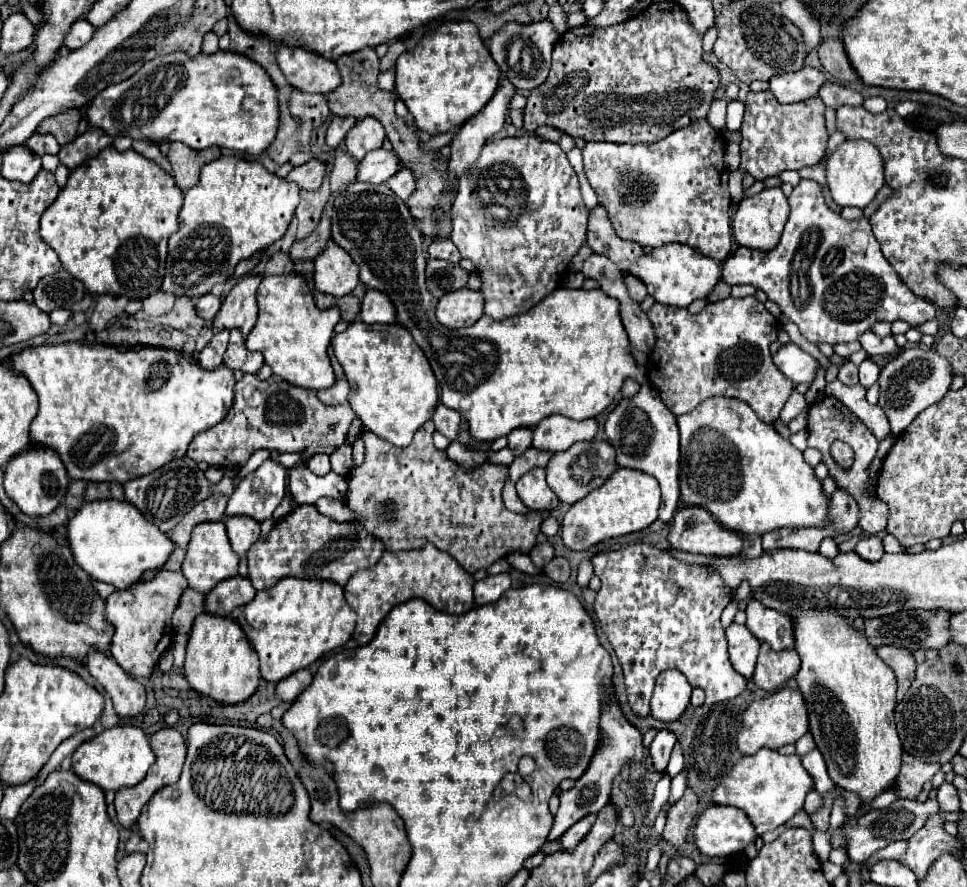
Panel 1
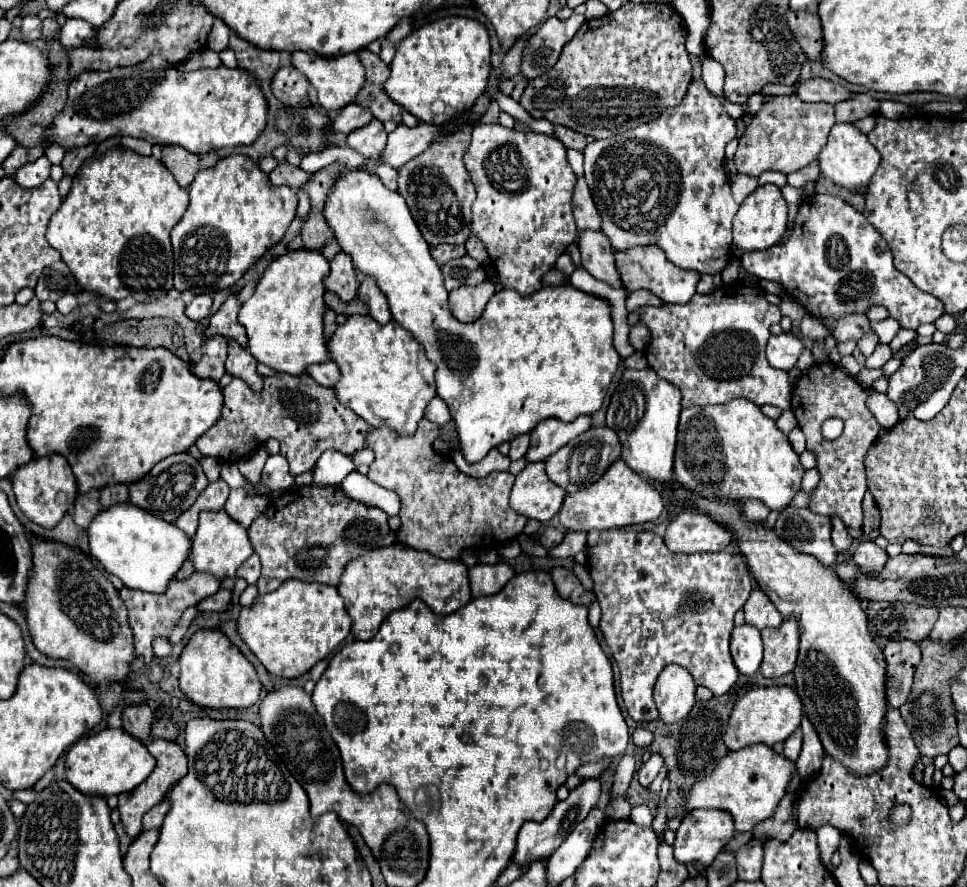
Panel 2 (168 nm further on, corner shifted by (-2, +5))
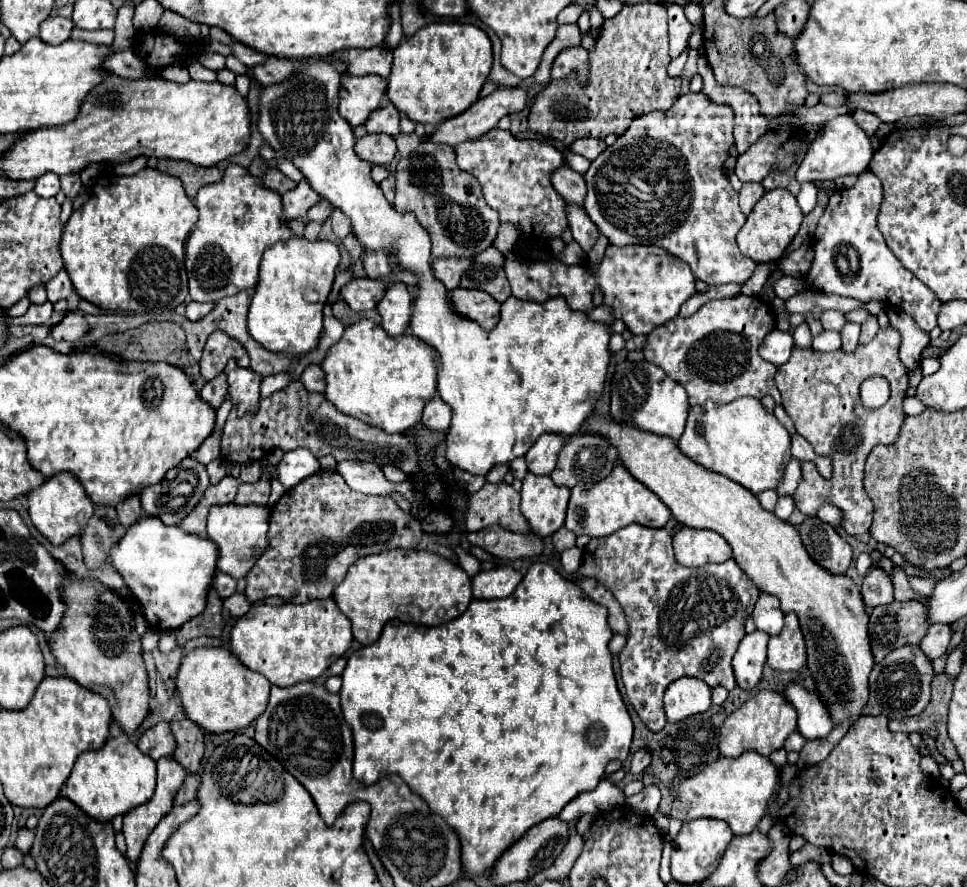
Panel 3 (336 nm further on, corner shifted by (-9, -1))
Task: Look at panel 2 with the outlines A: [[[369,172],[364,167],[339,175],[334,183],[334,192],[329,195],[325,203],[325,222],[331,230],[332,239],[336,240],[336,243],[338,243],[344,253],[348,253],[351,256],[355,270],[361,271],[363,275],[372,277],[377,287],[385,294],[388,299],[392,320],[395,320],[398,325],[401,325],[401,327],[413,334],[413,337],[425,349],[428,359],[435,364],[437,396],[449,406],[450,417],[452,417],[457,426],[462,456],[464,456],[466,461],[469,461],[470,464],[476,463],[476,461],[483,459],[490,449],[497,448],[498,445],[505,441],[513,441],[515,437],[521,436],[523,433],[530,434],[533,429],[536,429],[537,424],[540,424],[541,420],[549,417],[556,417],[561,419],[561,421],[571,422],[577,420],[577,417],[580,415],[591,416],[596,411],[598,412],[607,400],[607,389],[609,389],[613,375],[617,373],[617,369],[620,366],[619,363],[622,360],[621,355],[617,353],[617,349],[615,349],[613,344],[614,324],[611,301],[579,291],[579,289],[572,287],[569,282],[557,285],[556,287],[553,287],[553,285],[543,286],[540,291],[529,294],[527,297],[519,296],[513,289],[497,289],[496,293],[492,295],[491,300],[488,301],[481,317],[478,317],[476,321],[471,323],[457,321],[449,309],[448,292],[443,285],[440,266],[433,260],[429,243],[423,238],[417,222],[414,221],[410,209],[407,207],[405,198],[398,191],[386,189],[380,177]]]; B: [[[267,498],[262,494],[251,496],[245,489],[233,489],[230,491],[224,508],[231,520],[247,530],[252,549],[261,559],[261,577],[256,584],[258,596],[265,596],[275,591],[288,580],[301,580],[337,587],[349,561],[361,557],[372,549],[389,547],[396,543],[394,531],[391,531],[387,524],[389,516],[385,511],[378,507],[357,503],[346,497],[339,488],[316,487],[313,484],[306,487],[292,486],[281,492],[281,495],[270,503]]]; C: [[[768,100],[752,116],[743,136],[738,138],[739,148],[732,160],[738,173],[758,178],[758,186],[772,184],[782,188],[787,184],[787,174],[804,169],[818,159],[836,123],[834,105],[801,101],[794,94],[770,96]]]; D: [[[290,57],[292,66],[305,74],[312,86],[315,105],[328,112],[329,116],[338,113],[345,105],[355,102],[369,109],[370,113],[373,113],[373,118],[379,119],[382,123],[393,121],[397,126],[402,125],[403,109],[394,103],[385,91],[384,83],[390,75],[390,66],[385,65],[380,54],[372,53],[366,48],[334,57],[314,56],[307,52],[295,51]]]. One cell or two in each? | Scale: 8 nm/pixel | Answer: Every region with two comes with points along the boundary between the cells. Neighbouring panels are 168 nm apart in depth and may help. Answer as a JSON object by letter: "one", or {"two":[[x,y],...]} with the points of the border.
{"A":"one","B":{"two":[[268,503],[266,509],[247,530]]},"C":{"two":[[785,176],[780,171],[765,170],[757,177]]},"D":{"two":[[356,52],[355,54],[364,70],[364,80],[354,97],[354,101]]}}

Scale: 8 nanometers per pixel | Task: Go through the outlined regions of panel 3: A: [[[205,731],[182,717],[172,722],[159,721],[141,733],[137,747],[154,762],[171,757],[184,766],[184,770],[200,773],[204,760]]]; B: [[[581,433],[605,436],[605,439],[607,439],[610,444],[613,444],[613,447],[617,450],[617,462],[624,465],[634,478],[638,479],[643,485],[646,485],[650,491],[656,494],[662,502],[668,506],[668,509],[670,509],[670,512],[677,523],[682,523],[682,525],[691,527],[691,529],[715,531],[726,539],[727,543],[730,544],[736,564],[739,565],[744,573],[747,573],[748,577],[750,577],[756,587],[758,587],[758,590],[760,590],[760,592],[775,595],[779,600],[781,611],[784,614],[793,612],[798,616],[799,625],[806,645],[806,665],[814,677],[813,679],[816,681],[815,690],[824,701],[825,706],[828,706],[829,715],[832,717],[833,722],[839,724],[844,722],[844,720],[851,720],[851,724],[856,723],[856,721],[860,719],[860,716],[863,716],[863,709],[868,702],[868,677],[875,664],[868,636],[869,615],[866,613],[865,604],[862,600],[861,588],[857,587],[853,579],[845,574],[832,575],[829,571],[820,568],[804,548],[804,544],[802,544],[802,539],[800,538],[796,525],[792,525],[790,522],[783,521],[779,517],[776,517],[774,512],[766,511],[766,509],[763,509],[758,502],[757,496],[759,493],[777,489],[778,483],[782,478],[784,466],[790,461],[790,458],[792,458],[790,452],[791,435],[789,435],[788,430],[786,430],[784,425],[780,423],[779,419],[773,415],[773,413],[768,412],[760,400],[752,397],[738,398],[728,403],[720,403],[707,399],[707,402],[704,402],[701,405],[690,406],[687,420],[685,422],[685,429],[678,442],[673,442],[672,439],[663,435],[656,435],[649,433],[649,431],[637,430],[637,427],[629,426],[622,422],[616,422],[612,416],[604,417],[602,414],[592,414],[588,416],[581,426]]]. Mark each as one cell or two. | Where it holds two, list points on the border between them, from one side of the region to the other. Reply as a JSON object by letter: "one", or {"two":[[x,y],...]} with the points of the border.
{"A":{"two":[[171,722],[170,729],[176,744],[172,752],[173,755]]},"B":{"two":[[677,442],[677,447],[688,457],[710,470],[735,480],[741,486],[757,495]]}}

